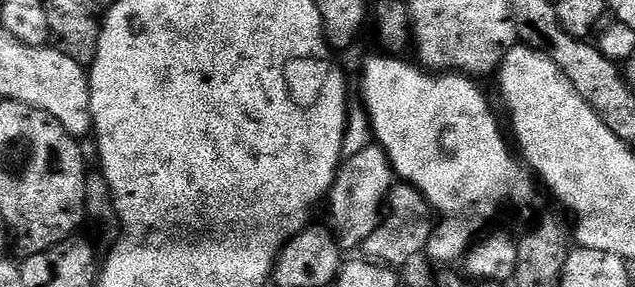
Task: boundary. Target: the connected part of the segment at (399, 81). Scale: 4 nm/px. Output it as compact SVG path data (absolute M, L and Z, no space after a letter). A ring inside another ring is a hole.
M396 55L379 56L364 69L362 101L363 108L368 111L368 120L372 122L375 144L388 154L393 174L401 182L416 188L434 213L440 216L440 222L435 222L432 238L428 241L427 256L432 256L436 261L459 262L473 242L489 228L487 225L499 215L500 209L507 205L524 209L535 203L537 178L514 149L512 154L492 114L487 95L476 86L479 84L471 76L458 73L437 75L415 64L407 65L404 59Z

